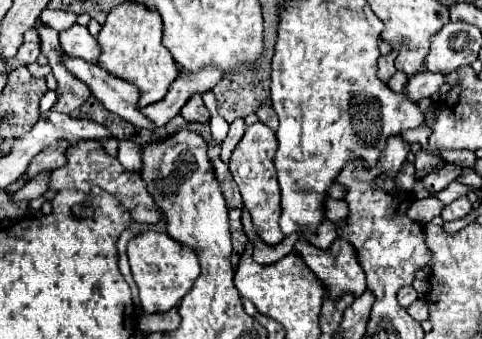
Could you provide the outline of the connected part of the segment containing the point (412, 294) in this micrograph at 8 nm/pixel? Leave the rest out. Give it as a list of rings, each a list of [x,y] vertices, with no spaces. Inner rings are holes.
[[[405,286],[405,288],[401,288],[401,292],[397,294],[397,300],[399,300],[399,304],[401,304],[403,308],[409,308],[417,298],[419,298],[419,296],[417,296],[417,292],[415,292],[413,286]]]

